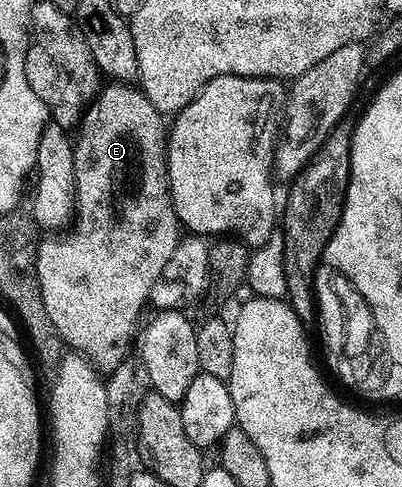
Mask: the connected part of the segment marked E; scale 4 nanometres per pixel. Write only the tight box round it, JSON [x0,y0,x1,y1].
[36,84,182,372]

